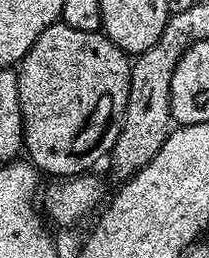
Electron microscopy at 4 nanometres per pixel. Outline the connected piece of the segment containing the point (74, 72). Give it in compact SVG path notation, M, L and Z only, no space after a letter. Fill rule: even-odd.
M58 20L31 44L27 56L16 67L19 80L19 108L23 120L24 153L42 175L72 176L94 169L97 161L112 151L121 131L129 95L130 55L98 31L80 31Z

